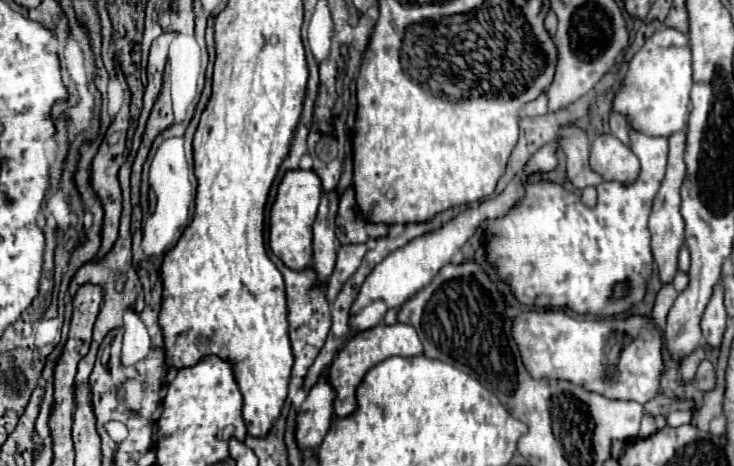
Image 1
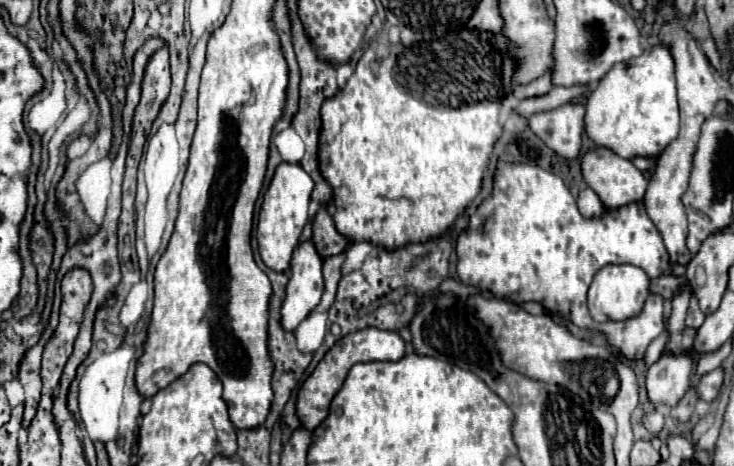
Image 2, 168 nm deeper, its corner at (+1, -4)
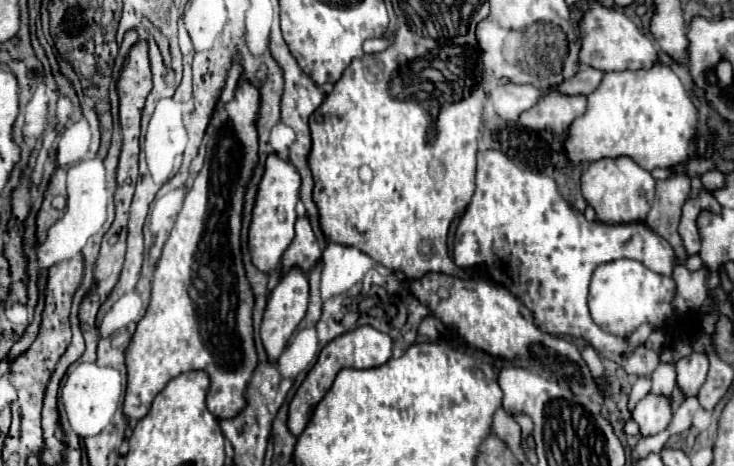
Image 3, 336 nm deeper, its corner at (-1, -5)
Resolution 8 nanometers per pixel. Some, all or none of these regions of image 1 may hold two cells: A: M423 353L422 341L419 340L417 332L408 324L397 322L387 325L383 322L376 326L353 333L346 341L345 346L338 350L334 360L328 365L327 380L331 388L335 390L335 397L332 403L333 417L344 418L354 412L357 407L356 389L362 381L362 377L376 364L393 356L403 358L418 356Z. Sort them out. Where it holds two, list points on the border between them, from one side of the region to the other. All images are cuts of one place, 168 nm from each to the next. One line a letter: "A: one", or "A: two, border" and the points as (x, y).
A: one

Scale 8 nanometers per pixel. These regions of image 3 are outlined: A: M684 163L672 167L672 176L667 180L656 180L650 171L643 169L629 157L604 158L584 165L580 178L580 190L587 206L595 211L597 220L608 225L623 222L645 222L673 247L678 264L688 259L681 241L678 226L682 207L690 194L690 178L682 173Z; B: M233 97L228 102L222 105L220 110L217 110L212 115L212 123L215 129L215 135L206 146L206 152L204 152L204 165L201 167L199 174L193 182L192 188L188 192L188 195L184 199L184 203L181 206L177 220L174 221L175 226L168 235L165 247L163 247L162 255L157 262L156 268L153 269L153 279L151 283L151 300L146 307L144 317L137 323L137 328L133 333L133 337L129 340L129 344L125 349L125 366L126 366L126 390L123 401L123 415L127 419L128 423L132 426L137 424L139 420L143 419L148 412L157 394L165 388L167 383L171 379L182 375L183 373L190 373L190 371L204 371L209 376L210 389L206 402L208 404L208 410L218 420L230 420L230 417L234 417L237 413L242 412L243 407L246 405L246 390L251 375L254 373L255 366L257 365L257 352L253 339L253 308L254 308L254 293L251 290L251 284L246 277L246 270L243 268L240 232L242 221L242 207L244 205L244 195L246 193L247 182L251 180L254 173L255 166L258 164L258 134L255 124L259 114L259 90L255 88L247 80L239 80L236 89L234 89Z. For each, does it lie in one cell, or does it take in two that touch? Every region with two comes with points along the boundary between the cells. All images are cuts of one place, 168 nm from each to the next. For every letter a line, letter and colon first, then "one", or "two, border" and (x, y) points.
A: two, border (656, 180), (653, 199), (644, 219), (645, 221)
B: one

